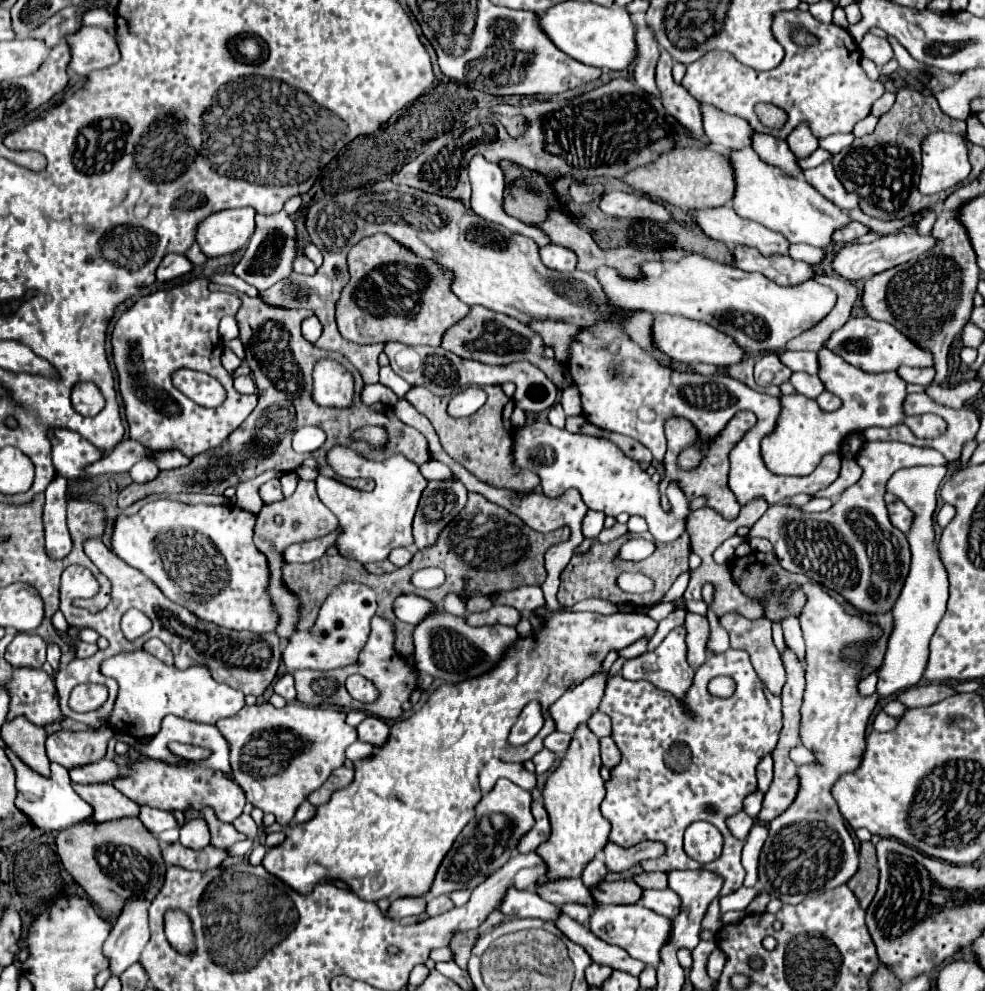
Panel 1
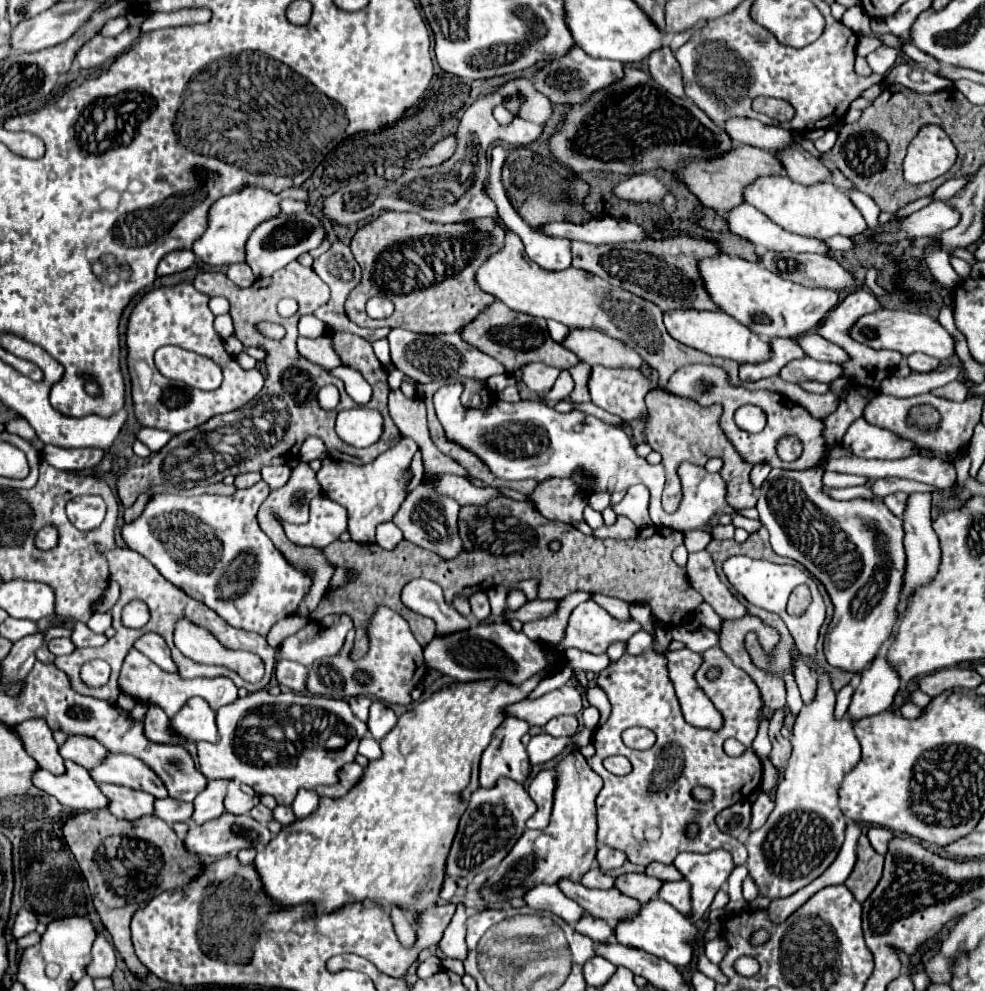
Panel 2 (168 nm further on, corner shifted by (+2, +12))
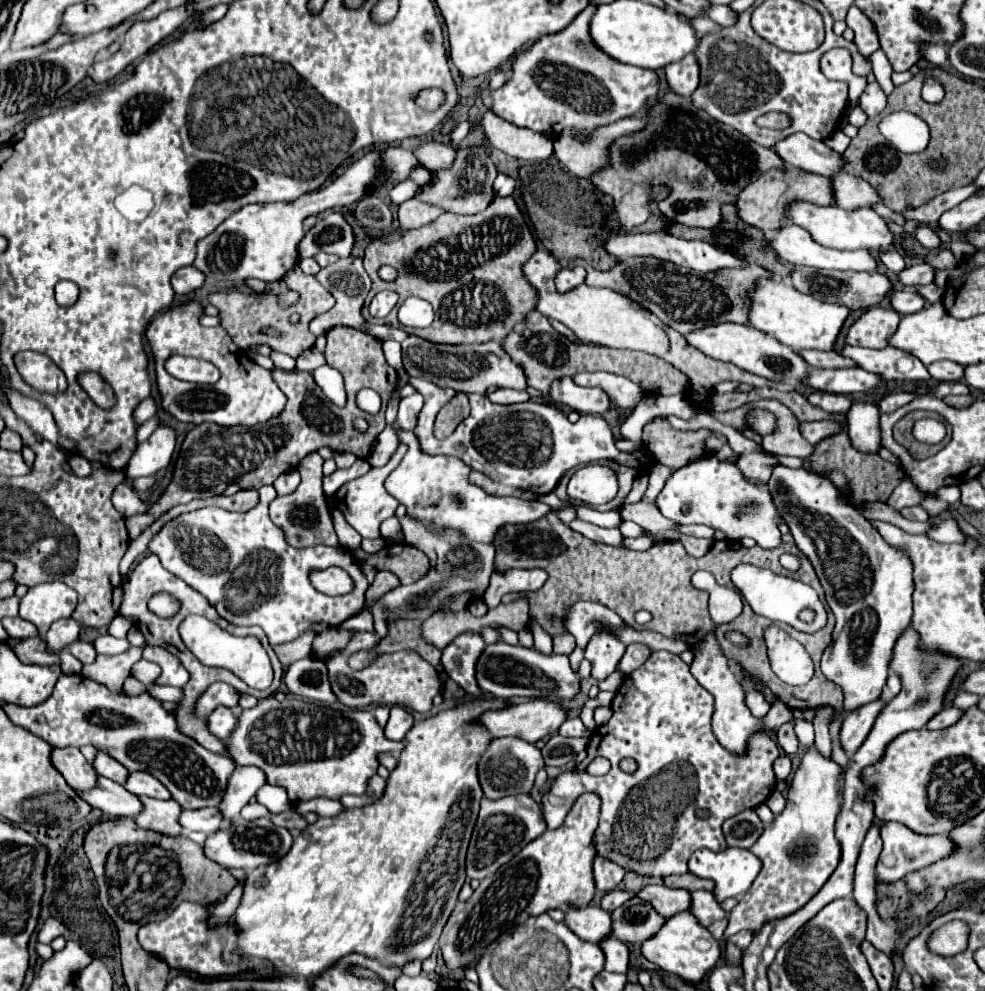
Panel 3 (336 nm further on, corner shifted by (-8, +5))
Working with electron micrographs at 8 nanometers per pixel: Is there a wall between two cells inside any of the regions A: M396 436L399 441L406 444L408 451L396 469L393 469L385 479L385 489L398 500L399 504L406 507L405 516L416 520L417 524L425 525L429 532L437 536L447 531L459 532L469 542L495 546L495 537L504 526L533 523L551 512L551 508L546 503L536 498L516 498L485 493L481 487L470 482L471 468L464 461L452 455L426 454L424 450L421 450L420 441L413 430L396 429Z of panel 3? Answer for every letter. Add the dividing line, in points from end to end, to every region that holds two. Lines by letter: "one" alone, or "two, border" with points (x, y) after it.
A: one

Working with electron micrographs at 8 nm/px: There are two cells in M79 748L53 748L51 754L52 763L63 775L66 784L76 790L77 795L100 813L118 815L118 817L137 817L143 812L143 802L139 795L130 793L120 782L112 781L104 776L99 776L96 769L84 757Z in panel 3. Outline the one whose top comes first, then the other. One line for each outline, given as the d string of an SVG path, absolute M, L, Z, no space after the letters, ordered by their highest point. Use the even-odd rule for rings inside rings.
M53 748L51 760L67 785L76 792L89 792L99 784L99 773L80 752L79 748Z
M99 776L99 784L89 792L77 792L84 800L100 813L118 817L137 817L143 812L143 802L139 795L130 793L120 782Z

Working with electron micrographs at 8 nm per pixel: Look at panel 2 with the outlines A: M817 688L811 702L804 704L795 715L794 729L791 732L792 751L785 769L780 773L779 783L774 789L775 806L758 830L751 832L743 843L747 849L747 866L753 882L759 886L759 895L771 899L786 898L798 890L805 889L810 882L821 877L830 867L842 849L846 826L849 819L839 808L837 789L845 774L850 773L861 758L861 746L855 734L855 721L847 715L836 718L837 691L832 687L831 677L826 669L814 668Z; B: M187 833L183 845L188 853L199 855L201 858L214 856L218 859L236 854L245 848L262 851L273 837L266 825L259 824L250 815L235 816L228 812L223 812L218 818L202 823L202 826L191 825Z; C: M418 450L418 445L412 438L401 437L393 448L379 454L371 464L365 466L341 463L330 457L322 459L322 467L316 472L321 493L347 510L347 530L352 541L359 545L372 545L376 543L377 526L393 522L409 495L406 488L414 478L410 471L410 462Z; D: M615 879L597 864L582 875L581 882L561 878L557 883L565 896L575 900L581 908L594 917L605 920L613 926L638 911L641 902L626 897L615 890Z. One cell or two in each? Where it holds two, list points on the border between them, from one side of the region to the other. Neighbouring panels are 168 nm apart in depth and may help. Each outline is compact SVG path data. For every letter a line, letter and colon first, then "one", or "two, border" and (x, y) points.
A: one
B: one
C: one
D: two, border (580, 883), (588, 887), (612, 888)

